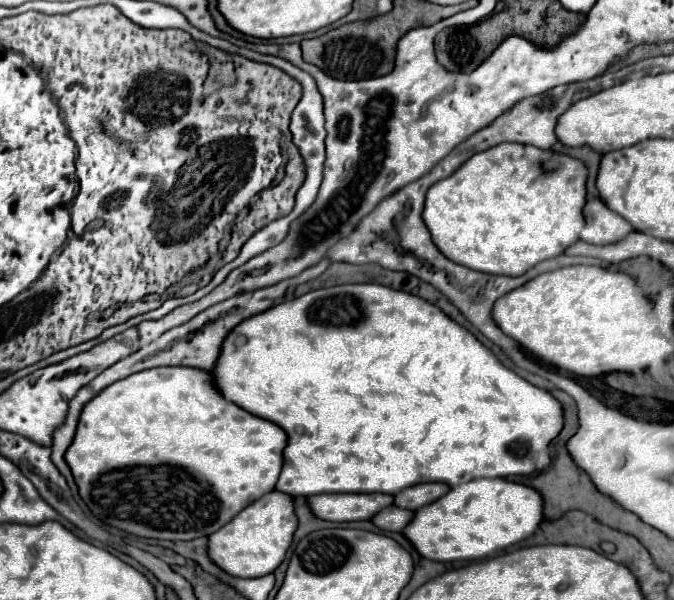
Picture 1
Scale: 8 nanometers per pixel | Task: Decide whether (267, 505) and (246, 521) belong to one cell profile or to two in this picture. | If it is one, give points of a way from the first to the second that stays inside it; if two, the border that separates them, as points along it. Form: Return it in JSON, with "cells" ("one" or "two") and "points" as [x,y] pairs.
{"cells":"one","points":[[260,519]]}

